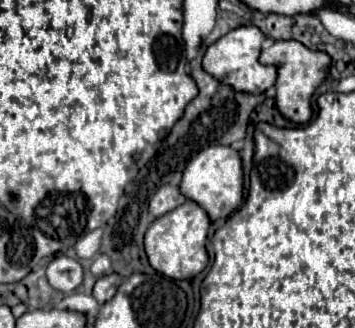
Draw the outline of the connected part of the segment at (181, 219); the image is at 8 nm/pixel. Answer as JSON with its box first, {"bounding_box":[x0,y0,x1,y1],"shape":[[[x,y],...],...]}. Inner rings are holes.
{"bounding_box":[145,200,209,280],"shape":[[[187,200],[185,204],[177,206],[175,210],[159,216],[153,220],[145,234],[145,252],[149,258],[149,264],[163,272],[169,278],[175,280],[189,280],[197,276],[209,262],[207,254],[207,234],[209,234],[209,216],[207,212],[193,200]]]}

